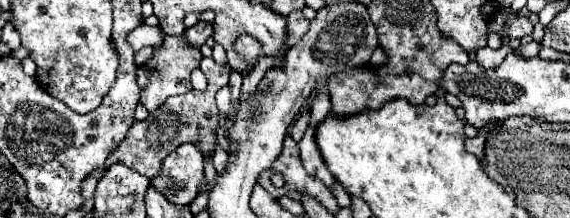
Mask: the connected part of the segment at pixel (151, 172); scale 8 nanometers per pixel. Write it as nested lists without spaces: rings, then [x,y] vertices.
[[[204,57],[200,61],[200,69],[208,79],[206,91],[190,91],[190,93],[184,93],[178,97],[168,97],[166,103],[162,107],[158,107],[156,111],[152,111],[144,121],[136,121],[128,129],[124,143],[120,143],[120,147],[114,151],[114,155],[110,155],[110,163],[106,163],[106,167],[116,161],[122,161],[128,167],[132,165],[136,171],[140,171],[142,175],[152,179],[162,169],[162,159],[166,159],[166,155],[170,155],[182,143],[194,143],[196,147],[202,149],[202,153],[214,151],[214,145],[216,145],[214,129],[218,125],[216,111],[214,111],[214,95],[216,95],[216,91],[220,91],[222,87],[228,85],[228,77],[234,69],[228,63],[218,65],[212,57]]]

